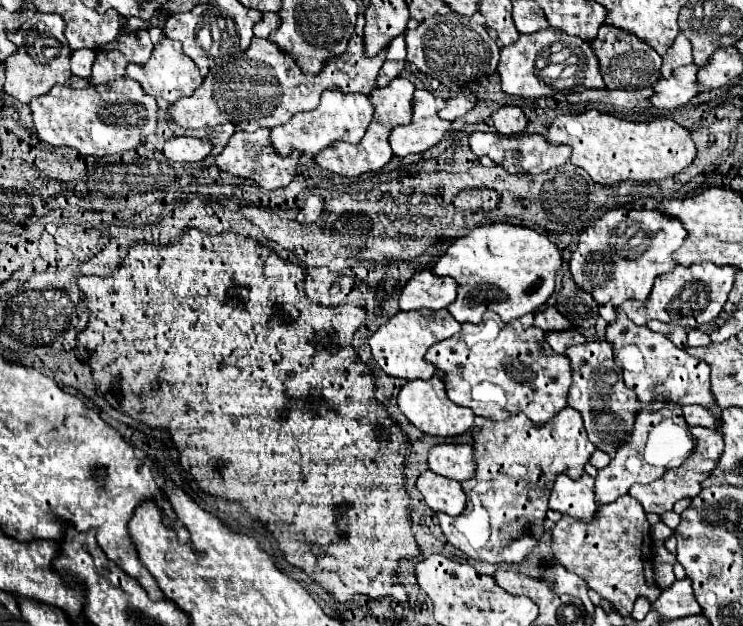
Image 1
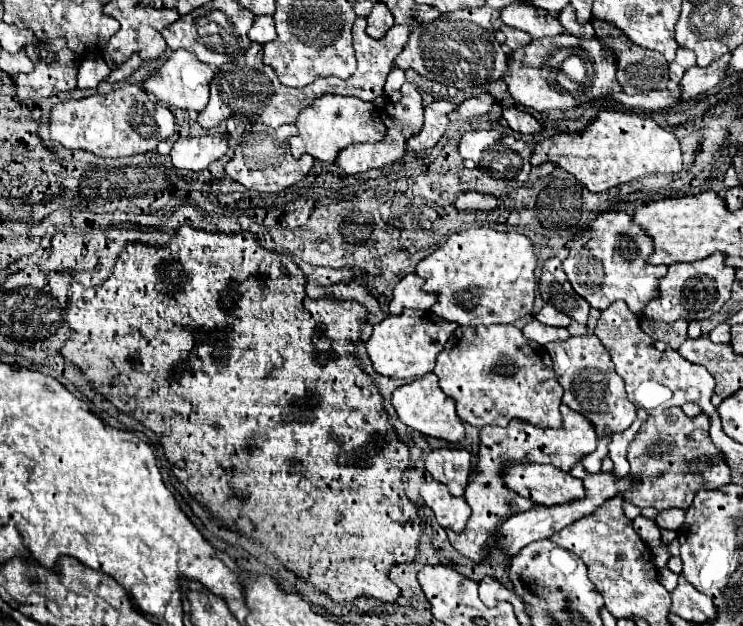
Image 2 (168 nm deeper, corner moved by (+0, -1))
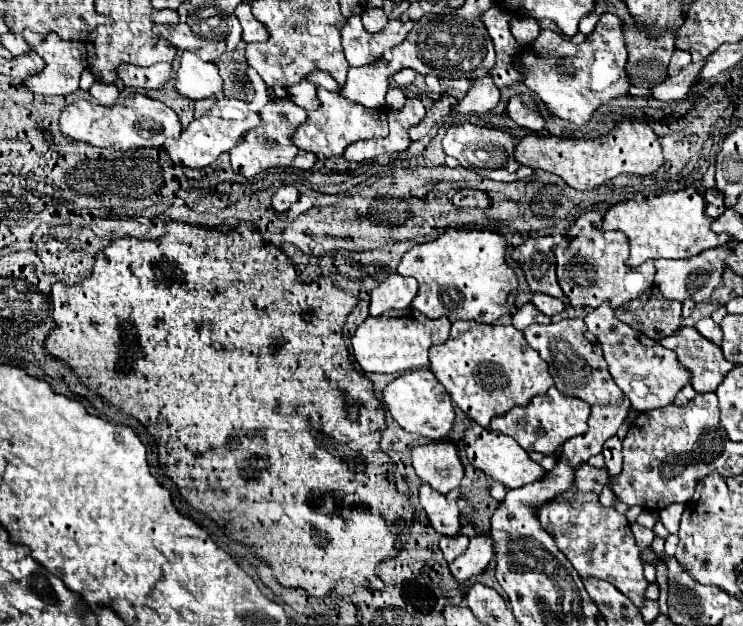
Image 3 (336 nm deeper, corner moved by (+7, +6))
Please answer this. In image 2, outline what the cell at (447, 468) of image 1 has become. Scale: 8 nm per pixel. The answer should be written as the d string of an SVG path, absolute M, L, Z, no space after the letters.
M438 448L428 454L426 470L434 476L434 480L446 484L454 496L462 496L468 486L468 478L470 478L470 458L472 454L464 448Z

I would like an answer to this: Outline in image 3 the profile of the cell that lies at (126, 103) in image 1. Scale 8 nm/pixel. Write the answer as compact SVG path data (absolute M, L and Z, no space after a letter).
M131 95L123 103L117 103L113 107L95 105L91 101L77 101L61 113L59 119L61 133L85 141L95 147L105 147L111 151L135 151L143 147L163 147L165 139L179 139L183 133L181 121L175 115L173 109L163 105L161 101L149 99L145 95Z

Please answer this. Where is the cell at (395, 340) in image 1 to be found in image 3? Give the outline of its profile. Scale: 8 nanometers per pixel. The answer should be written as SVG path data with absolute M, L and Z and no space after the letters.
M387 311L381 317L367 317L351 335L351 347L357 363L363 371L371 373L405 373L411 369L427 369L427 351L433 345L443 343L449 337L449 319L427 319L417 311Z

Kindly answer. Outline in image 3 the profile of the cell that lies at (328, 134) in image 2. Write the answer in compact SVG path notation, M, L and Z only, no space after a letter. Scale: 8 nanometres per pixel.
M319 87L317 91L319 99L321 99L321 109L317 111L307 111L309 117L305 123L299 125L299 129L293 135L293 143L299 149L311 151L315 153L319 159L327 159L327 157L341 157L343 151L361 139L373 139L373 137L387 137L389 129L387 129L387 111L373 111L363 107L361 103L353 103L349 99L343 99L337 93L331 93L323 87Z

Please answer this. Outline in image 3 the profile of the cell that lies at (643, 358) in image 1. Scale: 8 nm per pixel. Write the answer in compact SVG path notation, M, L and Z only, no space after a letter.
M603 303L593 313L589 313L585 317L585 323L587 329L601 343L603 357L609 365L609 373L613 381L621 387L621 391L629 397L633 409L651 411L651 409L665 407L673 401L673 397L681 391L681 387L689 383L691 375L687 375L687 371L679 367L675 353L667 351L659 341L647 339L645 335L639 335L639 331L627 327L625 323L619 323L609 303Z

